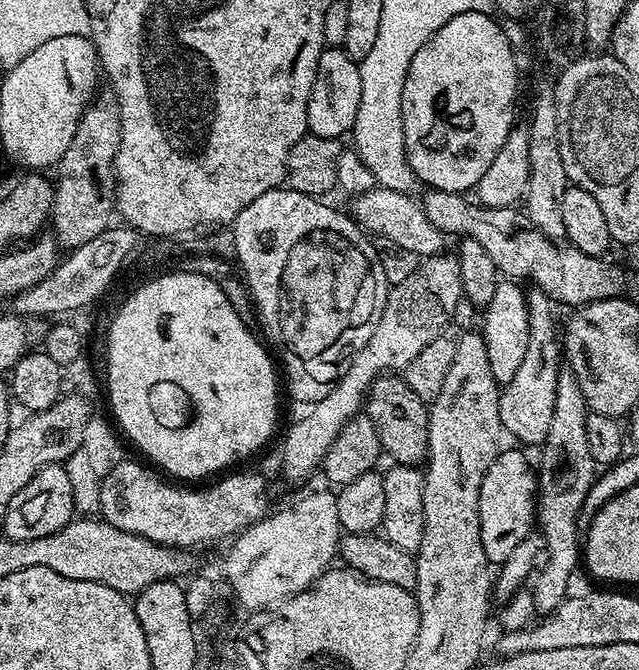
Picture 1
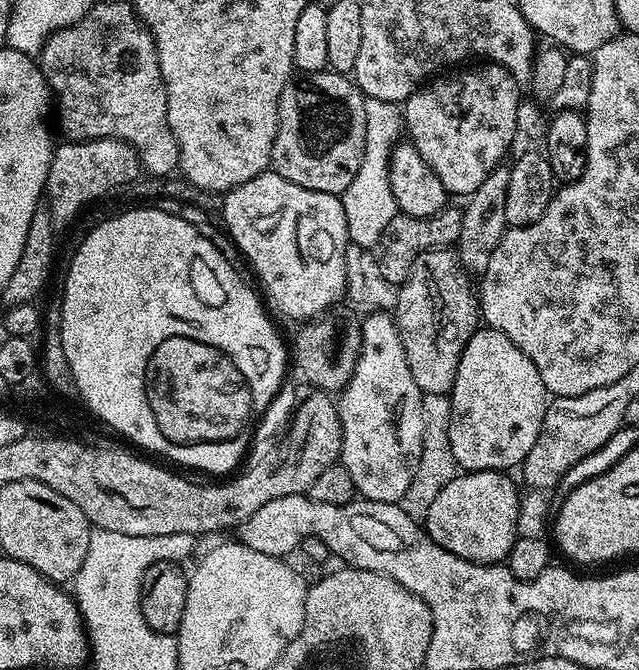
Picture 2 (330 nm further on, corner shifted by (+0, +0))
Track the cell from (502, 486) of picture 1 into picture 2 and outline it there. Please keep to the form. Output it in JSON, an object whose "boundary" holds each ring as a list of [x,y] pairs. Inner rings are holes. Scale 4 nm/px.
{"boundary":[[[490,470],[457,474],[436,495],[422,521],[422,527],[428,533],[428,537],[438,546],[450,550],[450,554],[458,558],[466,558],[475,564],[498,564],[507,561],[518,537],[516,527],[522,495],[521,489],[516,489],[516,484],[510,477],[511,475]]]}

